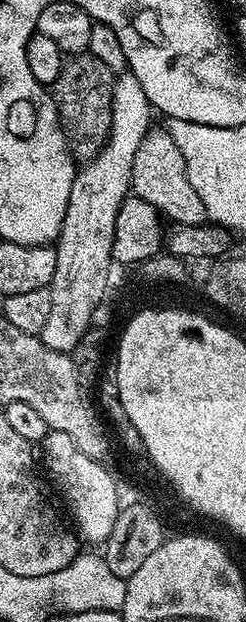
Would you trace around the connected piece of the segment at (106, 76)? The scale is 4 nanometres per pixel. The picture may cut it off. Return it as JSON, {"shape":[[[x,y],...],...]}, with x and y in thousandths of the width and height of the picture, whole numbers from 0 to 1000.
{"shape":[[[374,87],[293,90],[260,101],[248,119],[232,119],[224,133],[199,141],[240,185],[240,201],[256,204],[256,220],[272,225],[293,252],[321,260],[382,256],[435,230],[459,117],[435,111],[427,98]]]}

